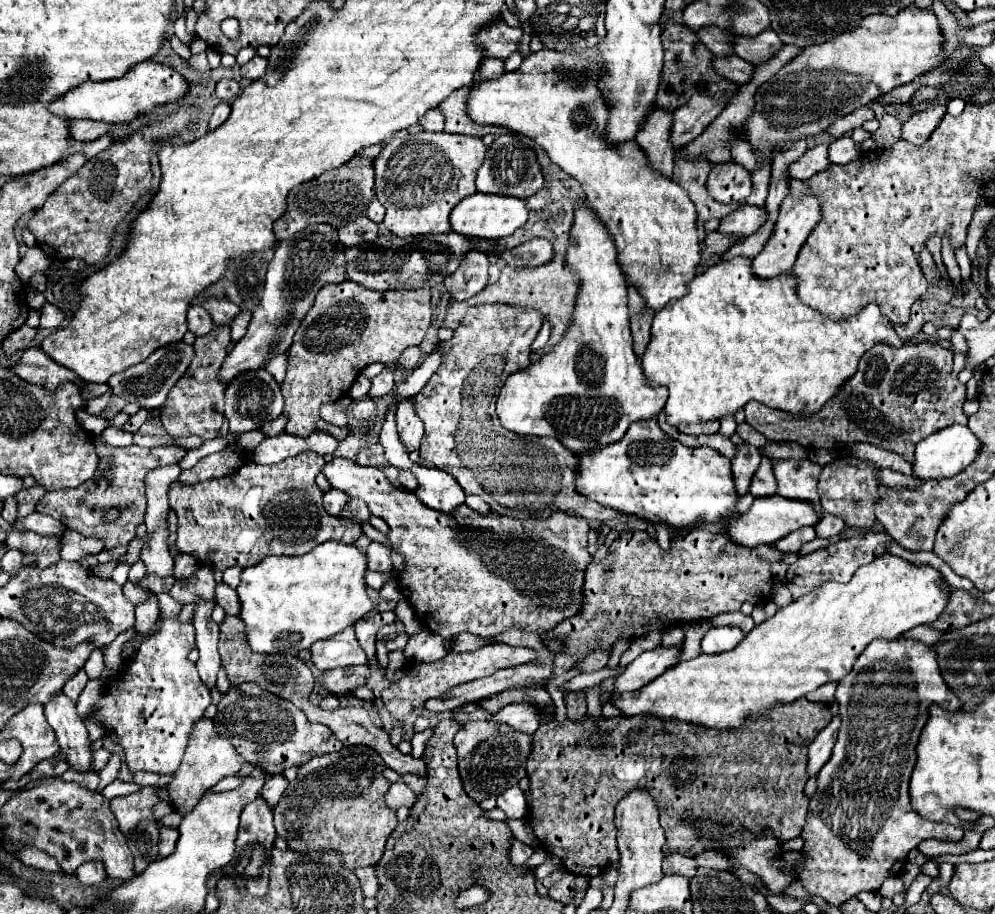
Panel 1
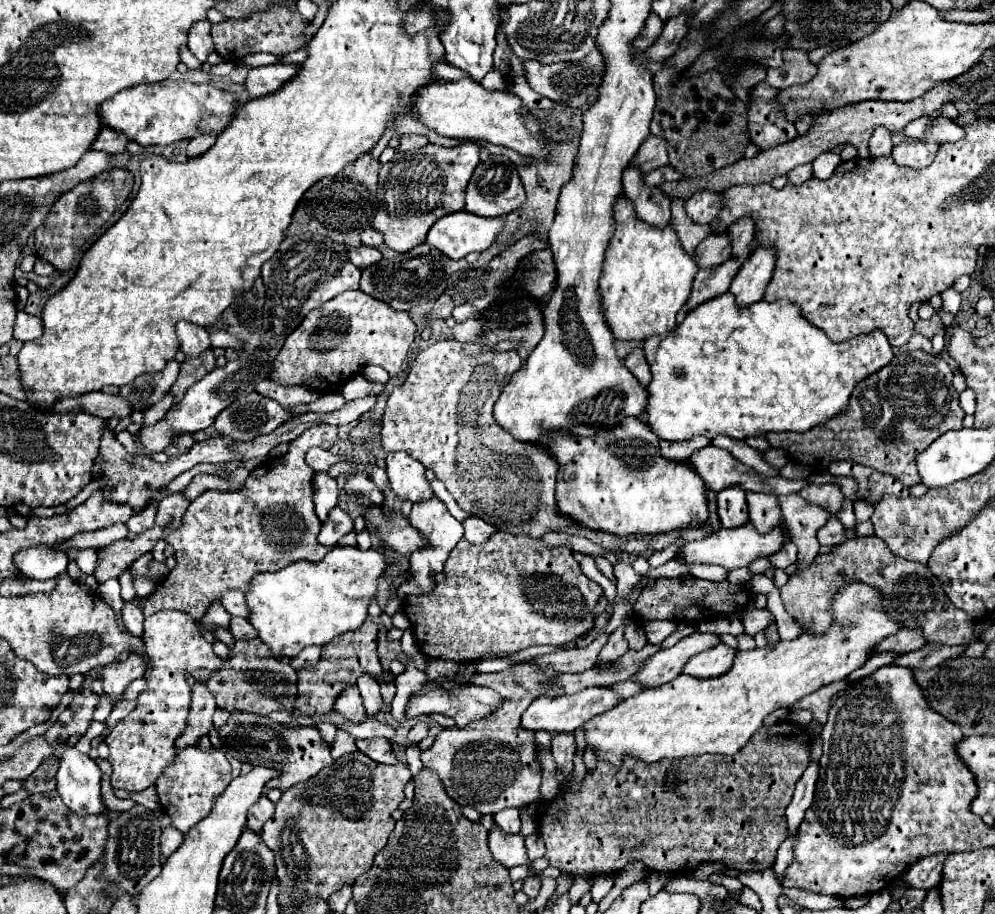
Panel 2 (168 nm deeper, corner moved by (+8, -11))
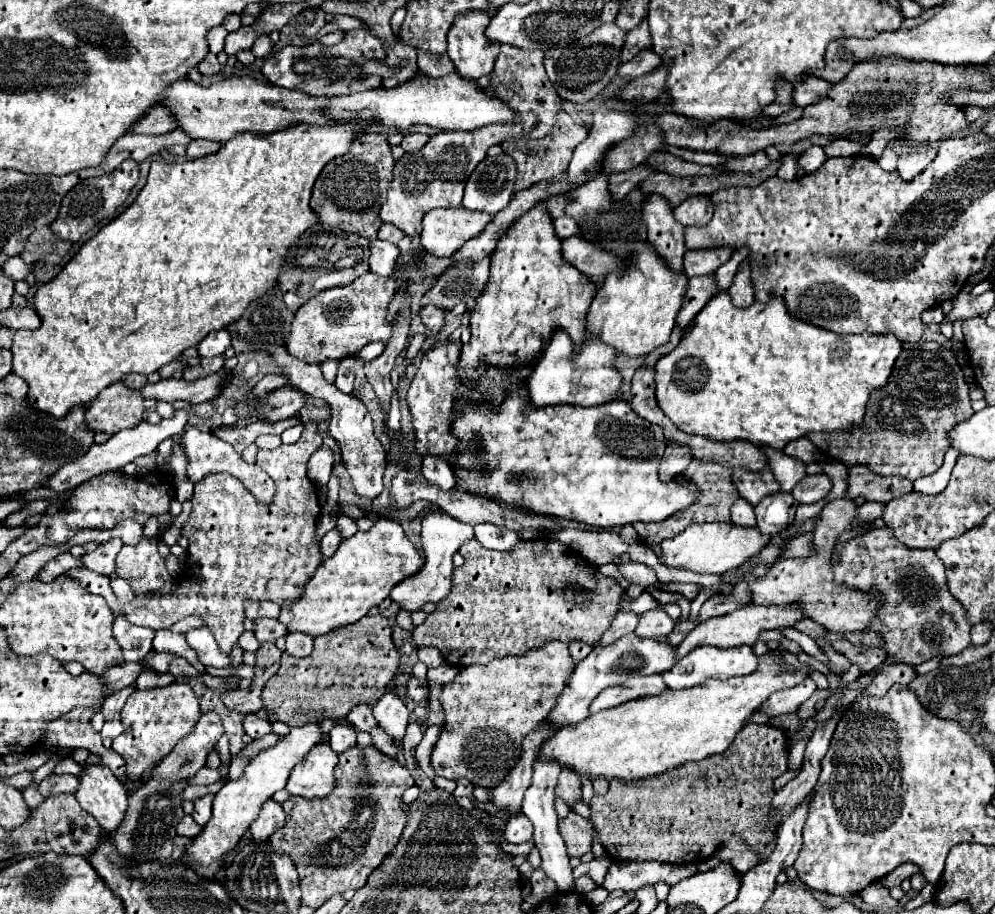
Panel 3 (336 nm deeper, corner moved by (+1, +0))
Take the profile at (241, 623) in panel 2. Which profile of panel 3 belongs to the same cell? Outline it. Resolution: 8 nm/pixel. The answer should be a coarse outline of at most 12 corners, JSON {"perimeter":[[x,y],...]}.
{"perimeter":[[255,620],[259,642],[275,642],[285,634],[279,620]]}

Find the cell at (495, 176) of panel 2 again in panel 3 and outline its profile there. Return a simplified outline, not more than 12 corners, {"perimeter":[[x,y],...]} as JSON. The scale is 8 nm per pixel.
{"perimeter":[[487,156],[463,208],[497,214],[515,192],[511,156]]}

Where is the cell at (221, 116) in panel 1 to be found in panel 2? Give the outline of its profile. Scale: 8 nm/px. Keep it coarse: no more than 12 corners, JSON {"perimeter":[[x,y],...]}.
{"perimeter":[[200,135],[188,143],[188,157],[202,155],[216,135]]}

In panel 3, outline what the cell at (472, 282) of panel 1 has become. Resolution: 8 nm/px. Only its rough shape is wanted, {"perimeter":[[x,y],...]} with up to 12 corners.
{"perimeter":[[427,306],[421,312],[423,324],[437,334],[445,324],[443,310]]}

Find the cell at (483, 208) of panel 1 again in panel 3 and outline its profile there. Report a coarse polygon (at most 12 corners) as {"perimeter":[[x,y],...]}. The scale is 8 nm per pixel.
{"perimeter":[[465,208],[431,210],[421,246],[447,258],[481,234],[491,216]]}

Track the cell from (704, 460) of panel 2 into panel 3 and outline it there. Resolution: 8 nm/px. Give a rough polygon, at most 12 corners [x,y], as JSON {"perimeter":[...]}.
{"perimeter":[[733,470],[733,484],[751,506],[779,492],[773,472]]}

